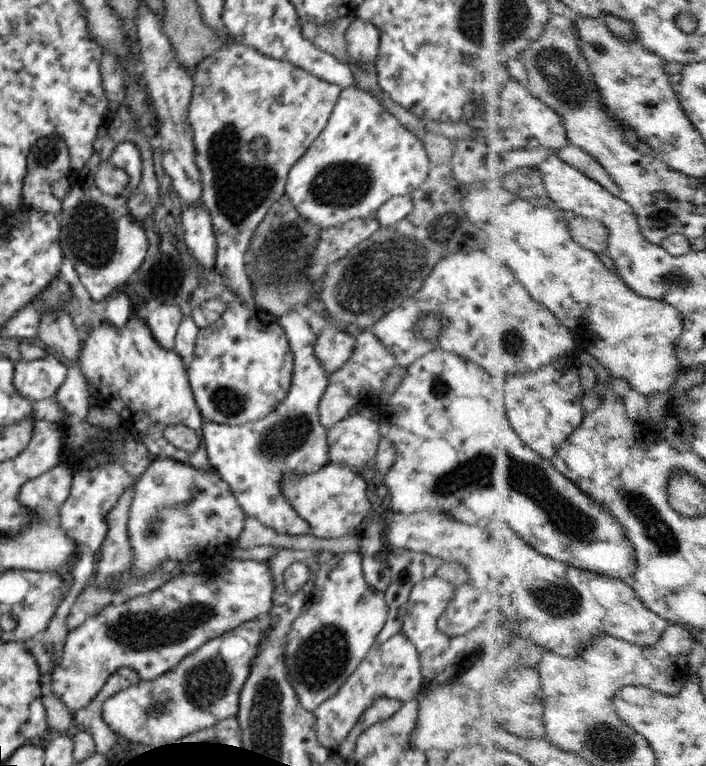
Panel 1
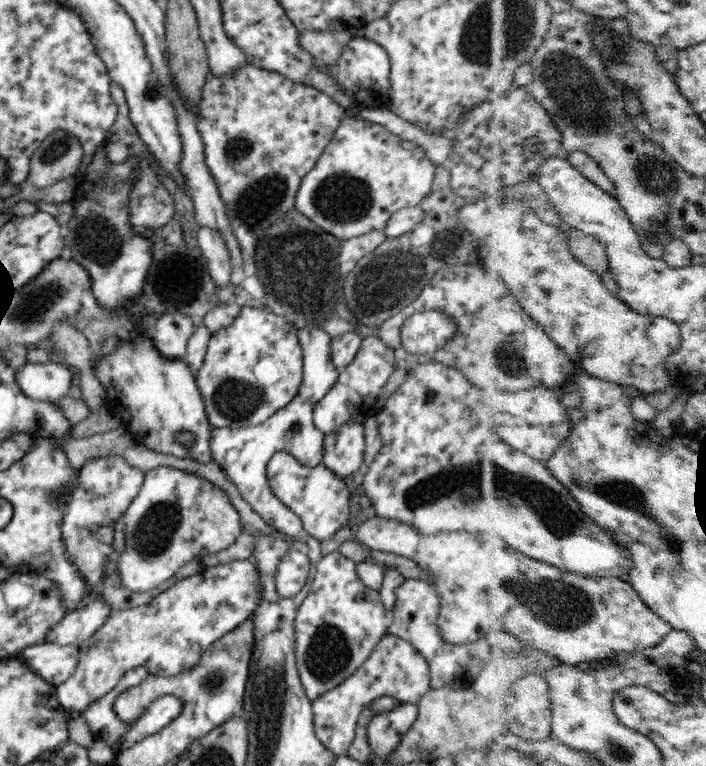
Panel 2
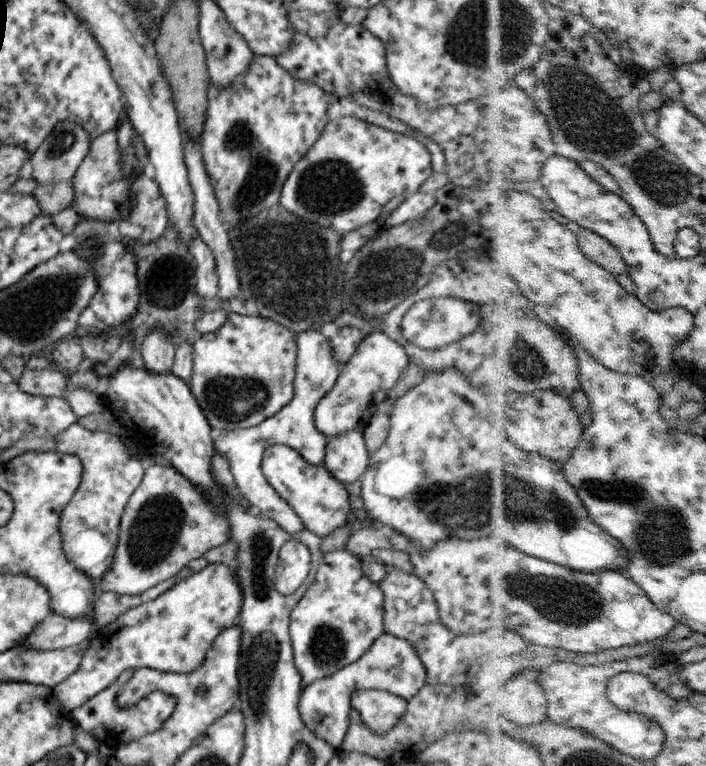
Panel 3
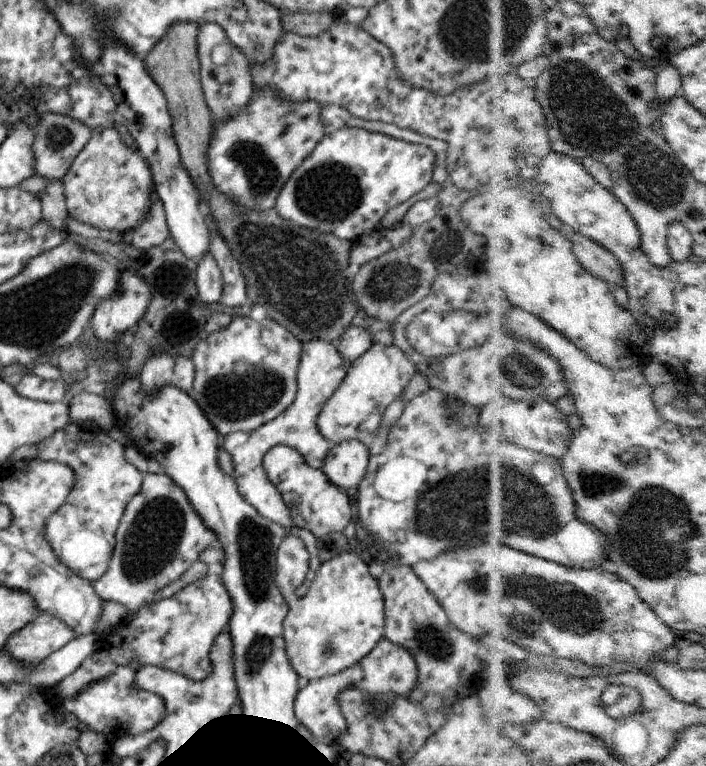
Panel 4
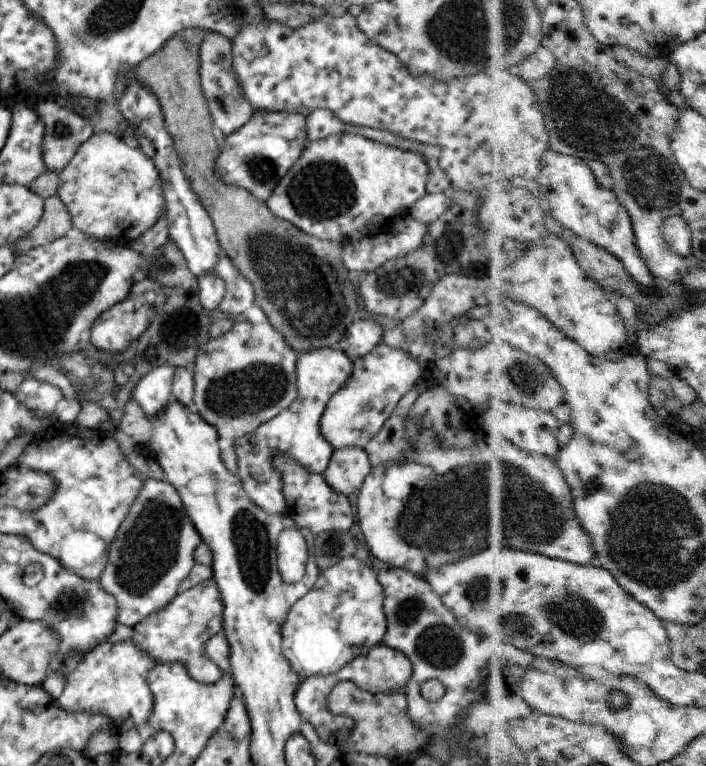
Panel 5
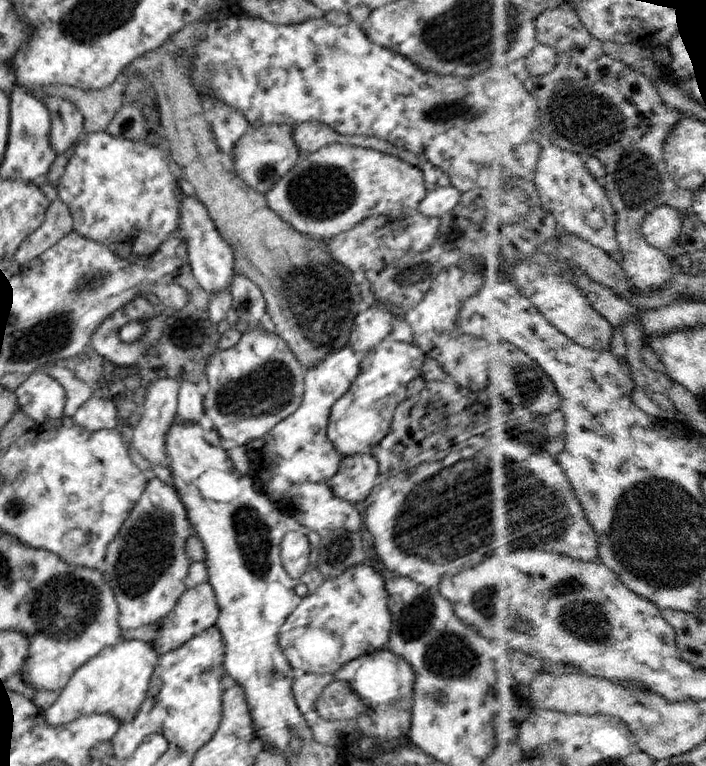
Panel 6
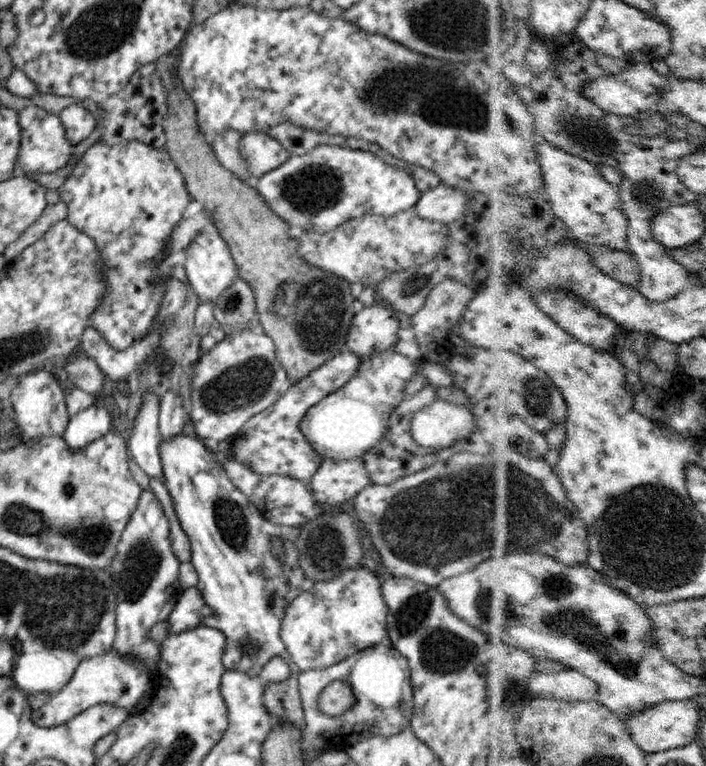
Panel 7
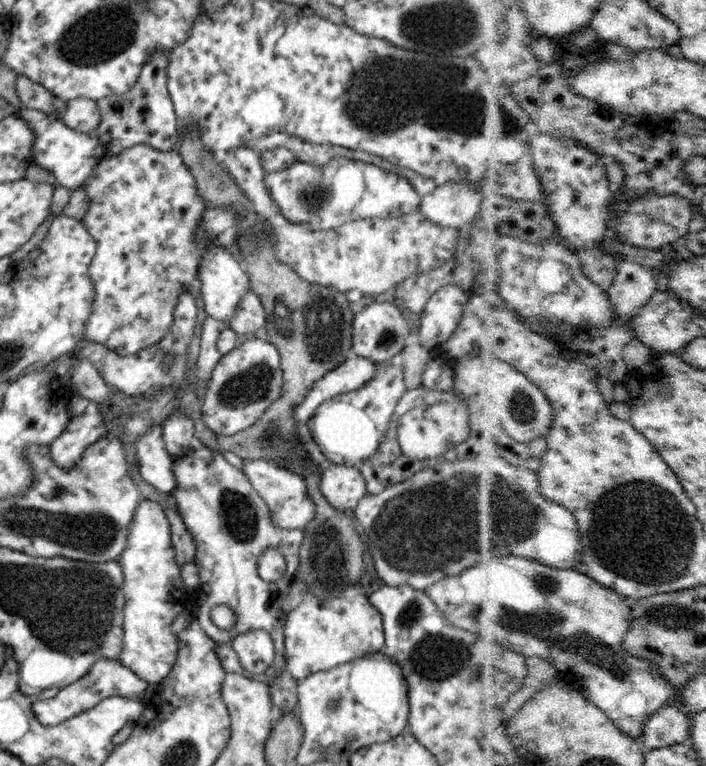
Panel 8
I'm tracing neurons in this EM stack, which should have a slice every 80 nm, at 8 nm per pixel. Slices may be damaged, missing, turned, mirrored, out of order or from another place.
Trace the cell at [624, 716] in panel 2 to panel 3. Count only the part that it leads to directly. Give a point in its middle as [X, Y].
[690, 723]

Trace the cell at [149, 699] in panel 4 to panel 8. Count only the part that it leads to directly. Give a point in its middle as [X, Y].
[108, 677]

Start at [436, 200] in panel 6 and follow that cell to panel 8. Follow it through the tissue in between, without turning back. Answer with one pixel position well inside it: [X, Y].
[452, 206]

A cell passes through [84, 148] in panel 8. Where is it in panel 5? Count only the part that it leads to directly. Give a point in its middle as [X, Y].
[19, 163]

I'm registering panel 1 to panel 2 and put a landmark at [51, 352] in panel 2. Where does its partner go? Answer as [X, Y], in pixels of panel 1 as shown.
[48, 354]

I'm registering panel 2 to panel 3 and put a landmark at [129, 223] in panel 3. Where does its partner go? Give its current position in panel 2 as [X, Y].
[134, 223]

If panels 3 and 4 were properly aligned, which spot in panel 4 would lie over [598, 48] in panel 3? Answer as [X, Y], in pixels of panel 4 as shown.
[597, 37]

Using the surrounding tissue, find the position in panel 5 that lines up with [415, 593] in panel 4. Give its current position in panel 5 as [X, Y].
[415, 593]

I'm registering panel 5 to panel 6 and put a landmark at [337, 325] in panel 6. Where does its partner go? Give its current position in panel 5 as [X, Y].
[333, 327]

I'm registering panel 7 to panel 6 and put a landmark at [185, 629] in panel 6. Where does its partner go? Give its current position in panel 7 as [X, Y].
[185, 628]

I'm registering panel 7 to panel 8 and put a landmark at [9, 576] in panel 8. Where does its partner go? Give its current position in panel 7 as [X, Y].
[11, 580]

